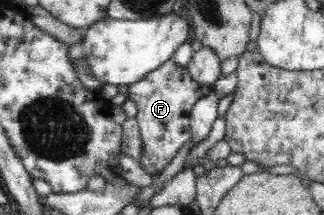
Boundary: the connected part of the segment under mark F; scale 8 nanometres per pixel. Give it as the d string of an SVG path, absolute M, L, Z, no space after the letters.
M167 60L156 70L149 72L145 79L128 85L126 90L127 99L134 102L138 110L135 118L142 143L139 166L154 178L170 163L174 154L190 140L192 130L188 130L188 114L202 94L196 81L188 76L186 67L178 66L172 60Z

